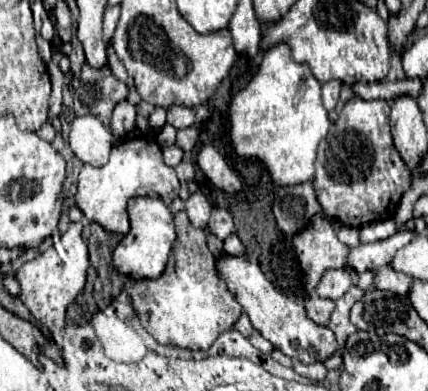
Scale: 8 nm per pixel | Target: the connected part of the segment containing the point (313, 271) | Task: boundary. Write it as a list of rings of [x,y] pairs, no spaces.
[[[315,214],[309,224],[293,236],[293,246],[299,256],[307,292],[311,292],[319,278],[329,268],[343,268],[347,264],[349,246],[341,244],[329,220],[323,214]]]

